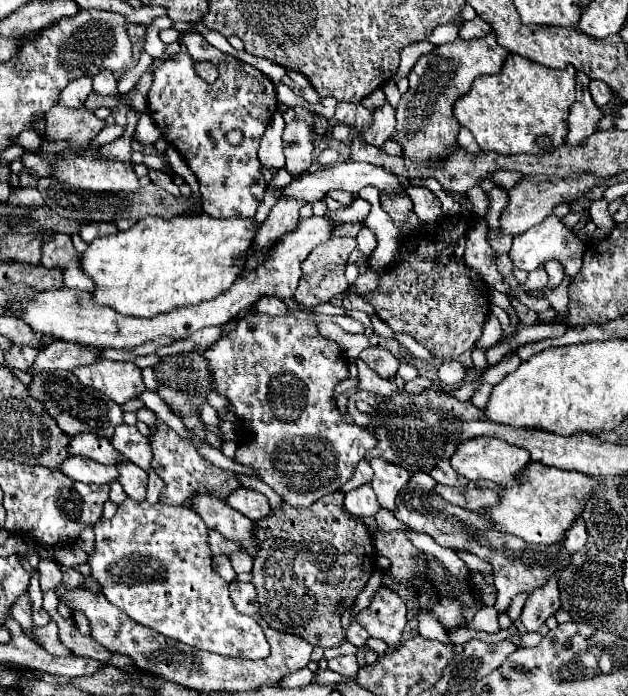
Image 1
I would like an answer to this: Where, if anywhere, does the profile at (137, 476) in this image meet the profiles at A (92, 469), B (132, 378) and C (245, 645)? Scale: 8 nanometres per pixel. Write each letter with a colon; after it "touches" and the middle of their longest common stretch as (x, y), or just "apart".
A: touches (117, 471)
B: apart
C: touches (135, 501)

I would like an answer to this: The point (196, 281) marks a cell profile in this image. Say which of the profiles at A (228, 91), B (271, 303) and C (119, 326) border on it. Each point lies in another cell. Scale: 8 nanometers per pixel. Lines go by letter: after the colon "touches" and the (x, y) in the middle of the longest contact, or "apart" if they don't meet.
A: touches (225, 217)
B: apart
C: touches (166, 311)

